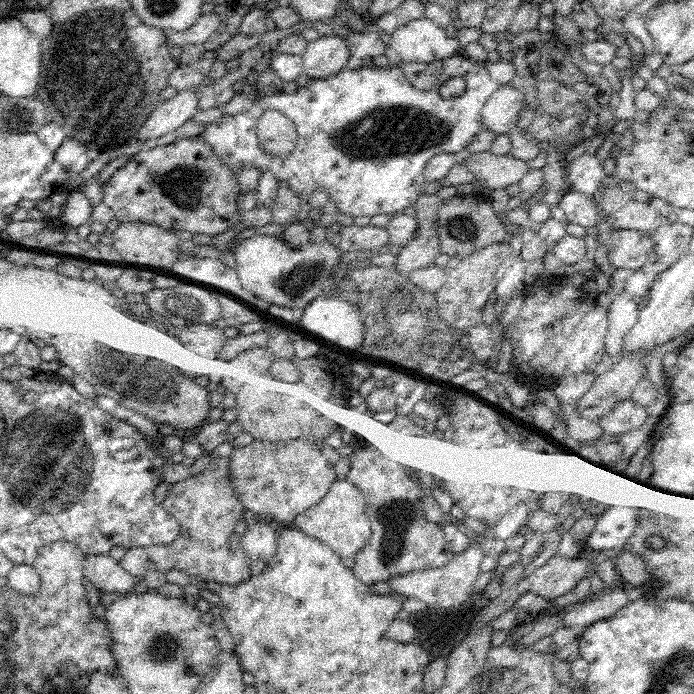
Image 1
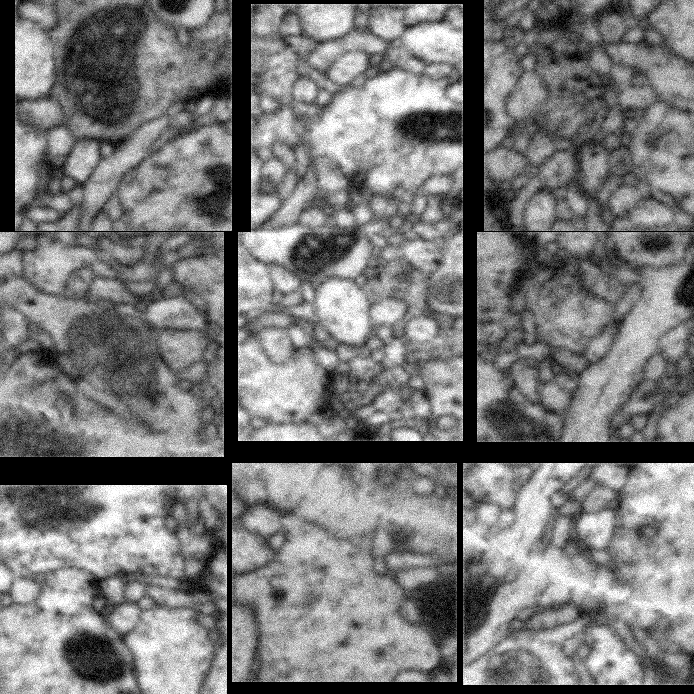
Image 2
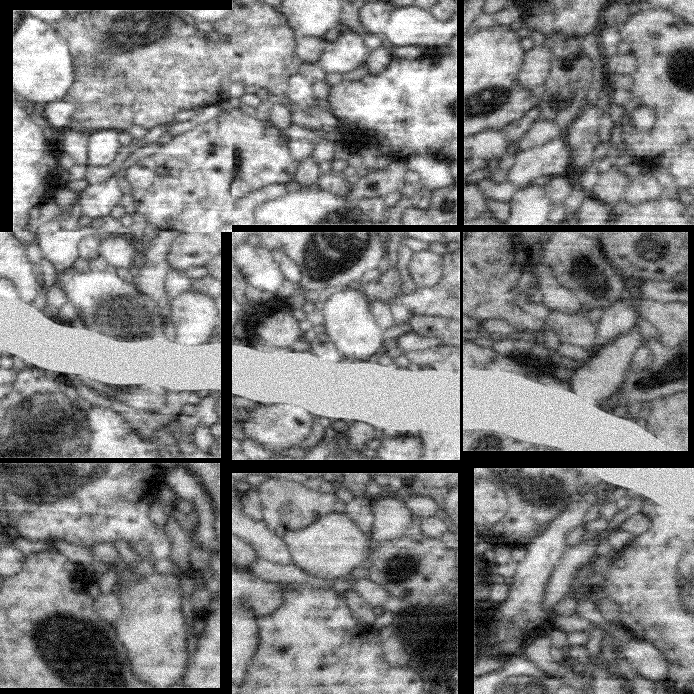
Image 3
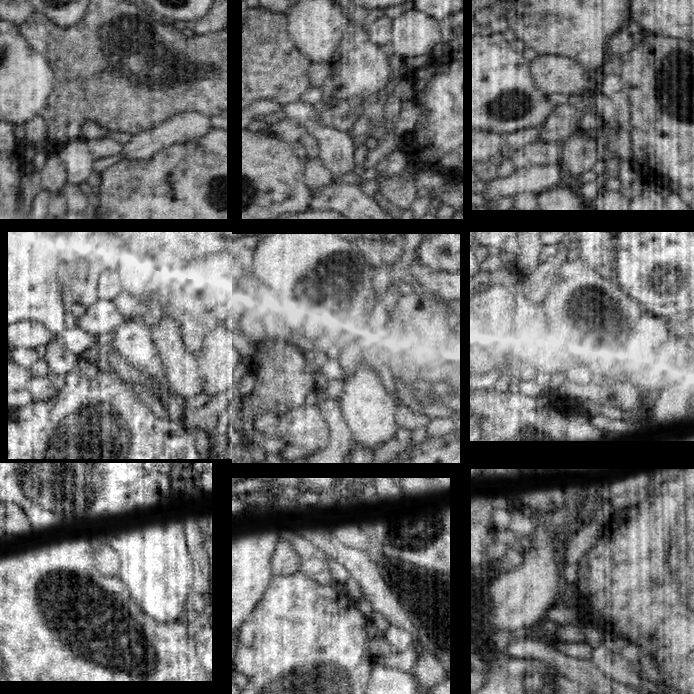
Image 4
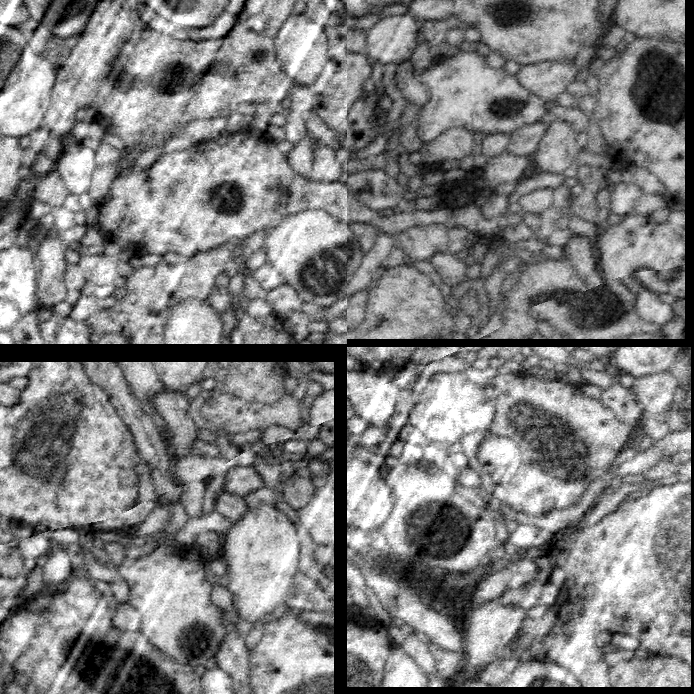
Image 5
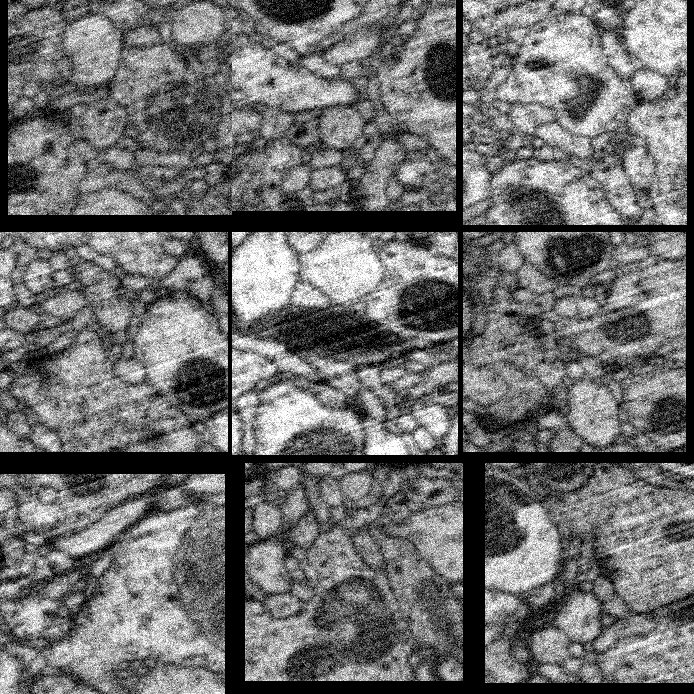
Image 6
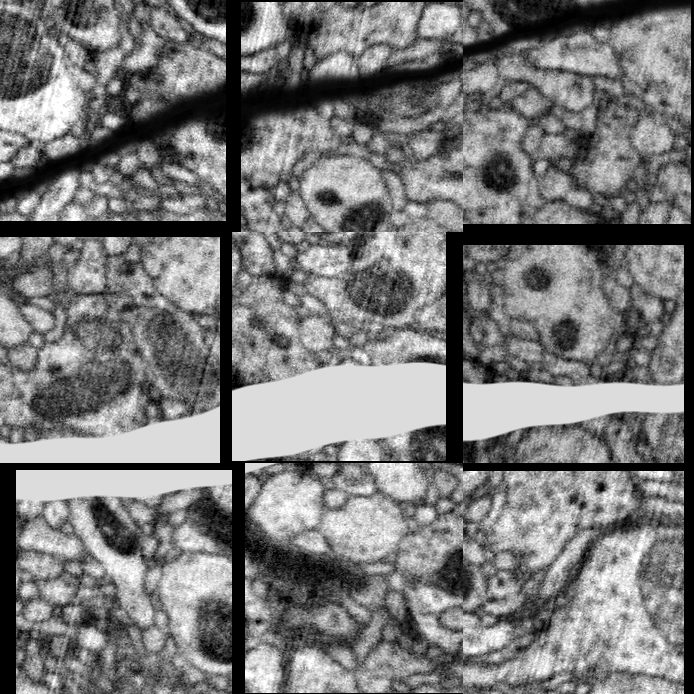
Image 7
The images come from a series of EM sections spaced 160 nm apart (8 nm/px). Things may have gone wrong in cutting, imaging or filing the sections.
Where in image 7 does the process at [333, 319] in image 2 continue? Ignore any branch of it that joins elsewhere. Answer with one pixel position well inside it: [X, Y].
[397, 472]

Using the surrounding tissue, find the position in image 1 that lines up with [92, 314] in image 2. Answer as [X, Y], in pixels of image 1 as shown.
[117, 297]

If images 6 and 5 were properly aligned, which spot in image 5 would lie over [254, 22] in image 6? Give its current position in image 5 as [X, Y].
[471, 39]

